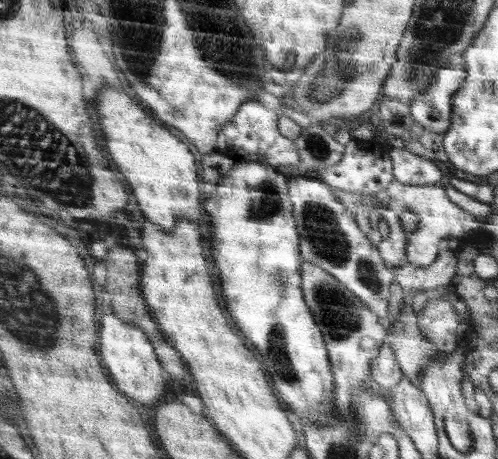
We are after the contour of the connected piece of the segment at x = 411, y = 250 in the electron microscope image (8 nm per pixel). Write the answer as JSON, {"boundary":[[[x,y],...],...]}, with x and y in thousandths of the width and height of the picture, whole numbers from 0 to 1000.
{"boundary":[[[787,390],[775,407],[773,425],[801,451],[803,486],[821,512],[815,527],[815,566],[843,584],[863,580],[880,560],[886,538],[916,549],[924,516],[954,508],[966,497],[968,484],[902,434],[890,403],[823,403]]]}

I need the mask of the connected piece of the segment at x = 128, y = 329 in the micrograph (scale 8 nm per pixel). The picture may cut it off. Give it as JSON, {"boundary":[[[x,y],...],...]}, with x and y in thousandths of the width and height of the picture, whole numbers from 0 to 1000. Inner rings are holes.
{"boundary":[[[227,682],[205,684],[205,710],[209,719],[201,719],[201,771],[209,771],[209,795],[217,802],[217,810],[225,815],[225,828],[233,832],[233,841],[241,841],[241,850],[249,850],[249,858],[257,858],[261,867],[269,867],[273,876],[285,880],[313,880],[325,871],[333,854],[333,828],[329,828],[327,793],[319,784],[319,773],[311,767],[311,754],[297,739],[291,721],[281,712],[271,712],[263,704],[253,704]]]}

